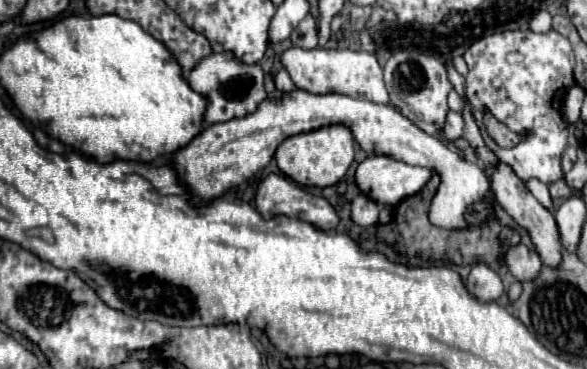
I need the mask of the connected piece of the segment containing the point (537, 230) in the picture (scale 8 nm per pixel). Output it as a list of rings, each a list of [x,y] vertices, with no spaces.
[[[499,164],[495,168],[495,172],[491,172],[491,188],[495,194],[497,204],[521,226],[527,230],[531,242],[535,244],[537,254],[541,256],[541,262],[549,268],[559,268],[561,264],[561,256],[563,256],[563,246],[561,246],[561,238],[559,238],[559,228],[555,222],[553,212],[549,212],[543,204],[539,204],[539,200],[525,188],[523,180],[511,170],[511,166],[507,164]]]

